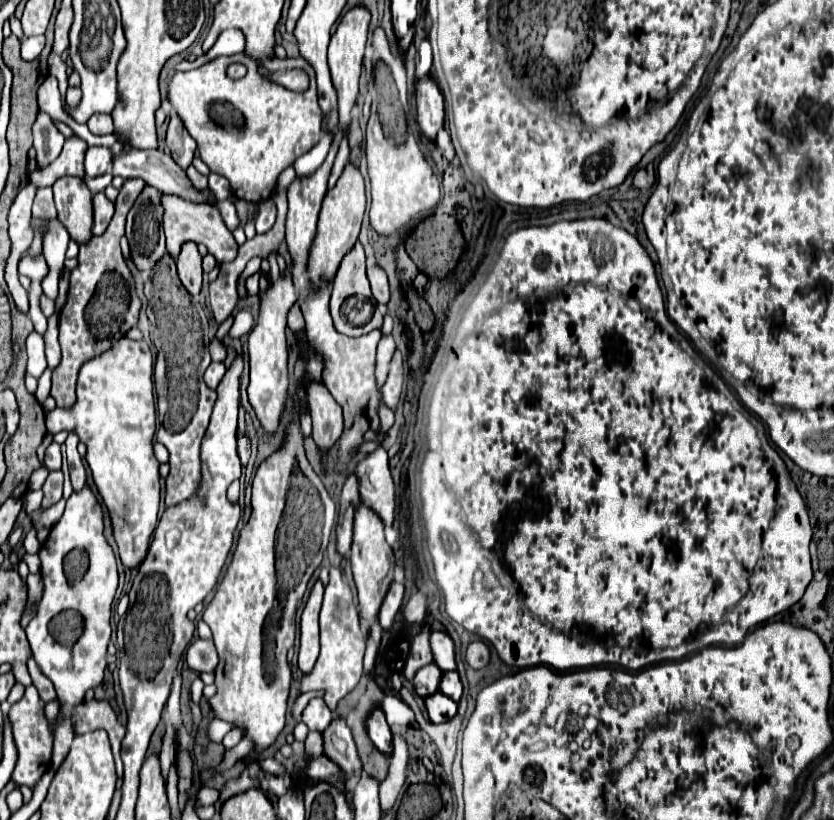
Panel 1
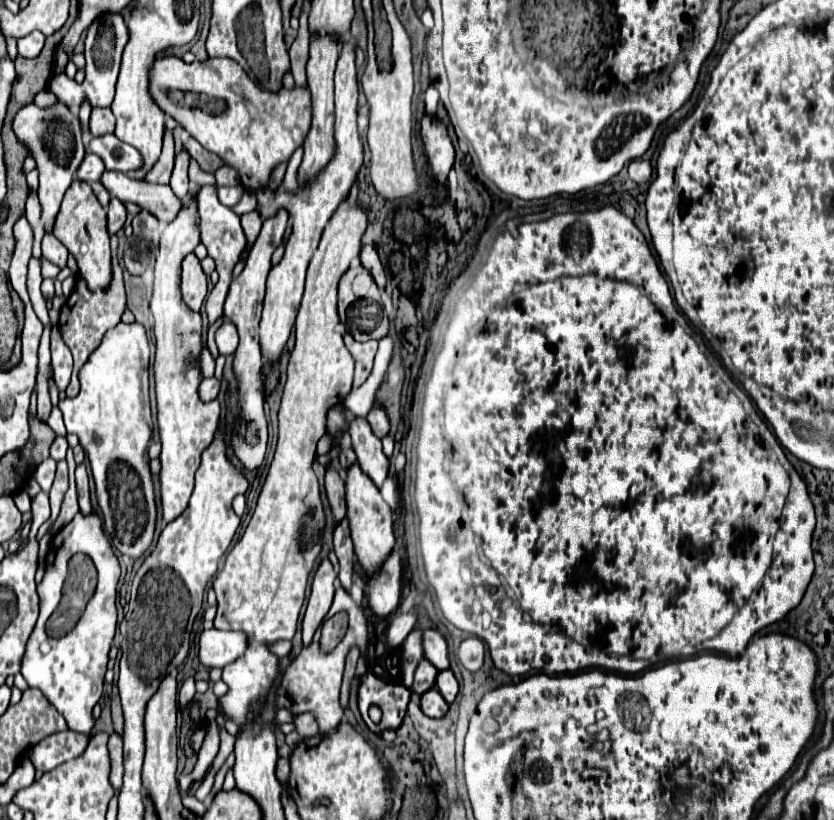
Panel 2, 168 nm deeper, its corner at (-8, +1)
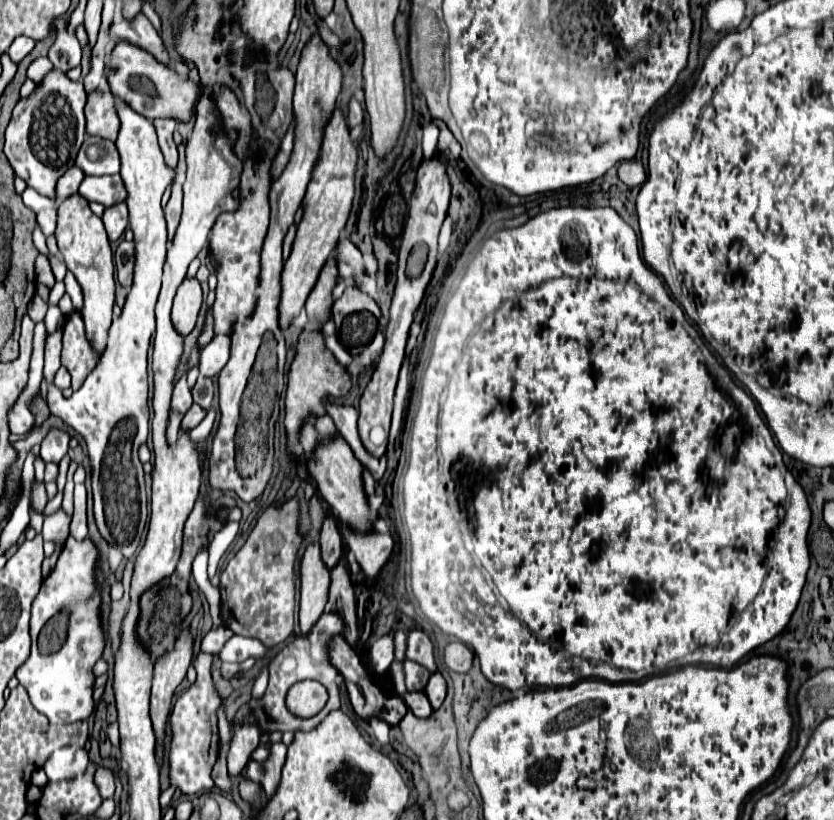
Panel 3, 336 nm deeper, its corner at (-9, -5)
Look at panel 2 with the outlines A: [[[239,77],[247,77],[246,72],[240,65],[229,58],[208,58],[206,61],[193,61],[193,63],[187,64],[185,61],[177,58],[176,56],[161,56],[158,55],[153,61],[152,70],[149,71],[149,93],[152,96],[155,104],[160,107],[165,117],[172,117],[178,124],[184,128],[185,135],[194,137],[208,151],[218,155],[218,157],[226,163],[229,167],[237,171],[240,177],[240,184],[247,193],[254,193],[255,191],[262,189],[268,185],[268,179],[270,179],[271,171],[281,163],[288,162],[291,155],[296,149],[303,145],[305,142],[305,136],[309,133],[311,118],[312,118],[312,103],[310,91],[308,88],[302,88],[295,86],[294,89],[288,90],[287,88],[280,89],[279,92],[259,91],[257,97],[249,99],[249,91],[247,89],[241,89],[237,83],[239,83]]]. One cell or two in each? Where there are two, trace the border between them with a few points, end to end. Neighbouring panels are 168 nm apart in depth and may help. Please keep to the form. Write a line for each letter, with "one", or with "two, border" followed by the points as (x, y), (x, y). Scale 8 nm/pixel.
A: one

